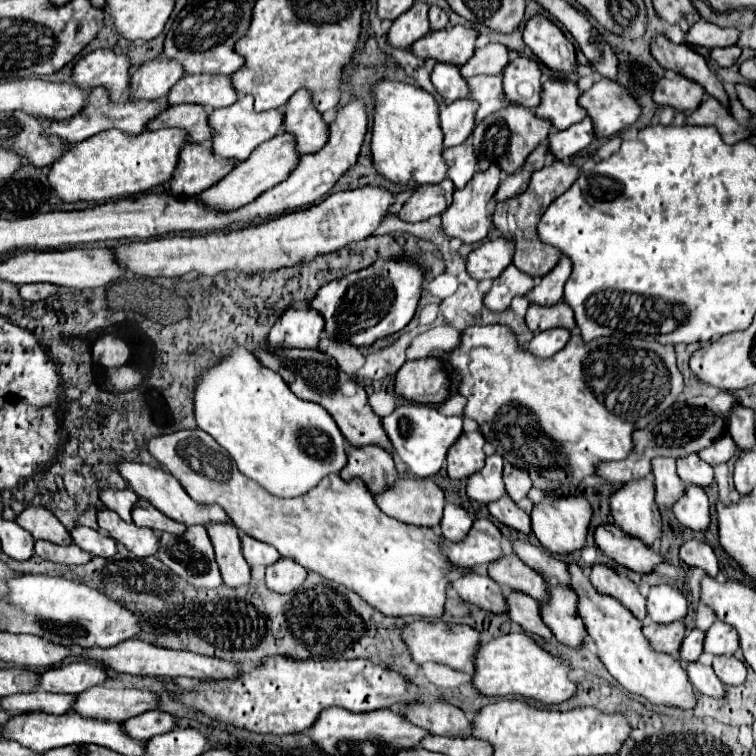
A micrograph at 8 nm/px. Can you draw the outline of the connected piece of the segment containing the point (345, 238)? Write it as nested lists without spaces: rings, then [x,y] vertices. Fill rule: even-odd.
[[[364,186],[358,190],[334,192],[322,202],[316,202],[304,210],[286,212],[282,216],[264,220],[238,230],[212,232],[204,236],[174,236],[148,242],[134,242],[118,246],[118,262],[130,272],[142,276],[184,276],[198,272],[204,276],[216,276],[226,270],[242,272],[248,276],[274,272],[280,268],[294,266],[298,262],[310,262],[320,254],[328,254],[344,248],[350,242],[364,240],[374,234],[382,216],[388,214],[394,194],[384,188]]]

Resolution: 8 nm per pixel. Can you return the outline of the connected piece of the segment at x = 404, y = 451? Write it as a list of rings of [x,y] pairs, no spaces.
[[[402,404],[382,418],[382,424],[394,446],[394,454],[404,460],[410,472],[418,478],[434,476],[444,464],[448,448],[462,434],[462,416],[446,416],[428,404]]]

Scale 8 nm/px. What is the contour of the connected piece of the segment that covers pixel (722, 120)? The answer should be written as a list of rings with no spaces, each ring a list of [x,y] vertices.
[[[712,96],[706,98],[694,112],[686,116],[686,124],[714,126],[726,144],[736,144],[750,134],[750,130],[740,128],[738,122],[732,118],[732,114]]]

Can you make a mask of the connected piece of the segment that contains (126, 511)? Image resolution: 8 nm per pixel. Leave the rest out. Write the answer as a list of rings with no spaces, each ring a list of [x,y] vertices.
[[[130,488],[128,490],[104,490],[104,492],[100,492],[100,500],[108,510],[116,512],[122,520],[132,522],[130,512],[138,500],[134,490],[130,490]]]

